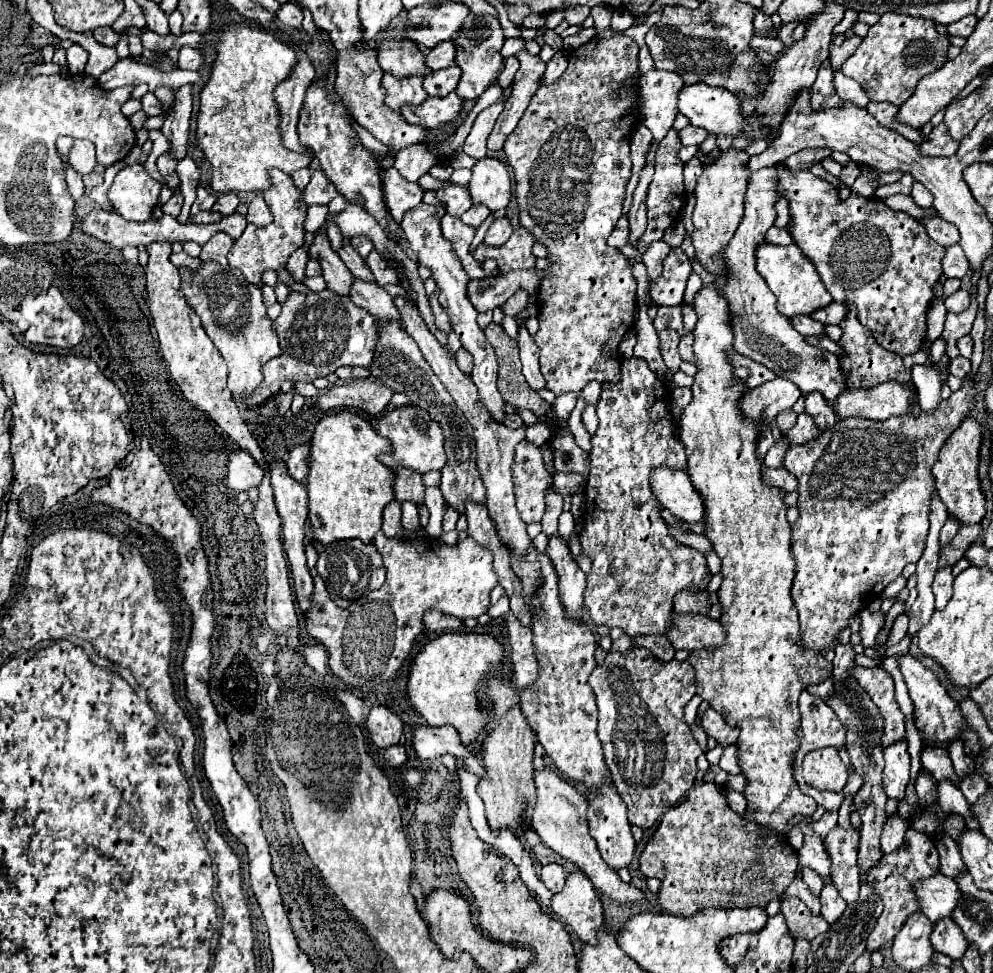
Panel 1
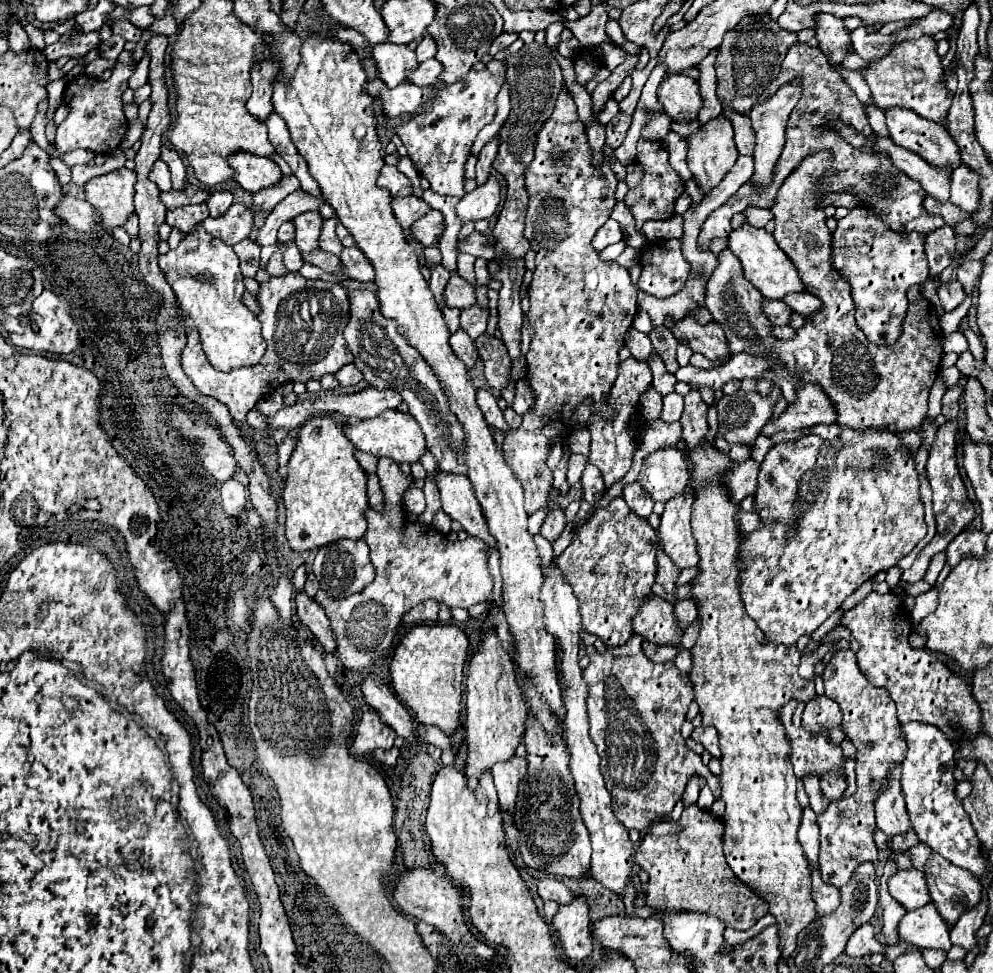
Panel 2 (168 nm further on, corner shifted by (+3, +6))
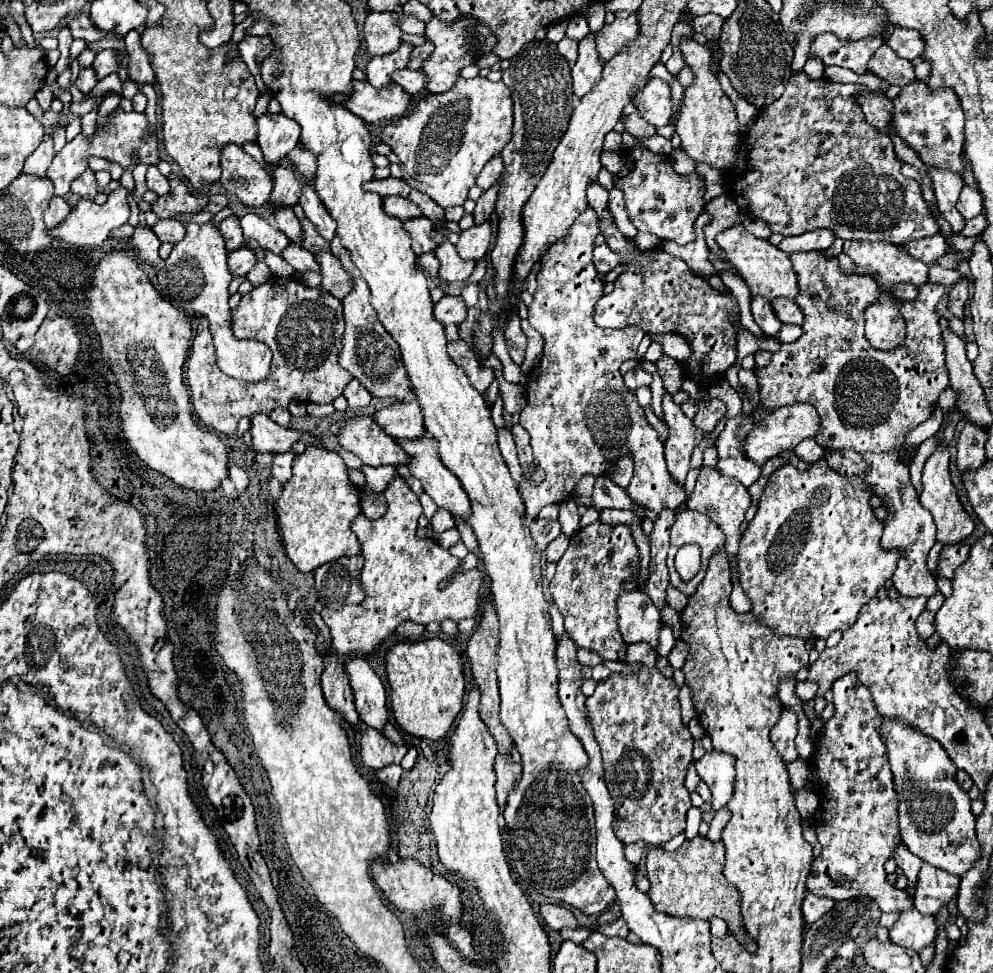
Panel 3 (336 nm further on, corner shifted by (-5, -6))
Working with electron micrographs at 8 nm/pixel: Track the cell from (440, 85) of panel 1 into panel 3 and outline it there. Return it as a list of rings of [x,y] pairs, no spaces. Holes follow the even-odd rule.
[[[405,68],[401,72],[395,72],[393,80],[395,80],[395,84],[399,84],[405,92],[409,92],[413,96],[419,94],[419,92],[423,92],[427,88],[427,74],[423,70],[413,72],[413,70]]]

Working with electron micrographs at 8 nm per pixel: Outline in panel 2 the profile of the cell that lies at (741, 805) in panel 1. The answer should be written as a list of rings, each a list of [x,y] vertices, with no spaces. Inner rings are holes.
[[[595,652],[591,654],[587,670],[583,670],[583,678],[589,686],[589,734],[593,744],[597,746],[597,754],[601,756],[601,774],[611,794],[613,812],[627,830],[645,830],[661,818],[667,818],[675,804],[681,800],[689,778],[695,774],[706,779],[716,799],[721,798],[719,777],[711,774],[701,758],[685,746],[685,738],[679,732],[681,724],[685,722],[687,708],[693,702],[693,686],[689,676],[677,670],[673,662],[655,664],[643,652],[623,658]]]

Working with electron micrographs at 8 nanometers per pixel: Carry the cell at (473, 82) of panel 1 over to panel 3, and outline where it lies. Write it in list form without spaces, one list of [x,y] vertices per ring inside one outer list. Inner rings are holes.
[[[433,14],[431,20],[425,24],[425,34],[435,44],[433,56],[427,60],[423,68],[423,72],[427,72],[429,76],[429,88],[427,88],[429,92],[447,92],[449,88],[453,88],[453,84],[459,80],[461,68],[477,64],[477,60],[483,54],[491,54],[497,44],[497,36],[493,34],[493,30],[487,24],[481,24],[481,20],[471,16],[461,16],[453,22],[445,22]]]

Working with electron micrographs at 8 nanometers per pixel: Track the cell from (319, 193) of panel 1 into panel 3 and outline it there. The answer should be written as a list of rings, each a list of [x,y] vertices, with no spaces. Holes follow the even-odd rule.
[[[247,246],[229,252],[229,266],[233,268],[233,276],[243,276],[243,274],[251,272],[255,268],[255,264],[257,264],[257,256]]]

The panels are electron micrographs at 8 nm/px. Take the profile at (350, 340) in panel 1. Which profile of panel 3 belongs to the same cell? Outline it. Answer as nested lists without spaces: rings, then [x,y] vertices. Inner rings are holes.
[[[271,276],[265,284],[259,288],[253,288],[249,294],[241,298],[239,308],[233,310],[233,332],[235,336],[245,336],[245,338],[255,338],[265,342],[271,352],[273,352],[273,362],[269,376],[263,382],[251,384],[245,380],[229,378],[225,376],[217,364],[215,364],[215,350],[213,344],[209,342],[209,328],[207,320],[199,320],[199,328],[195,332],[195,342],[191,344],[189,358],[187,358],[187,384],[193,400],[193,412],[201,418],[201,422],[209,428],[215,428],[227,436],[237,434],[237,424],[243,416],[253,416],[253,414],[271,414],[275,406],[287,406],[291,400],[301,400],[301,402],[333,402],[337,396],[343,394],[345,386],[353,376],[339,366],[337,358],[343,348],[341,338],[345,332],[345,318],[343,318],[343,304],[335,296],[329,296],[329,292],[321,288],[309,288],[297,278],[281,278],[281,276]]]

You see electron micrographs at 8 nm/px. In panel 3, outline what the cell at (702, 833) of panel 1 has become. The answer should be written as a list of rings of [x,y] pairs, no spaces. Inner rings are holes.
[[[705,836],[685,840],[683,846],[677,848],[675,852],[667,852],[663,846],[651,848],[645,856],[647,878],[651,882],[651,890],[647,894],[655,904],[655,910],[665,912],[669,916],[701,920],[723,918],[729,924],[731,934],[739,940],[739,944],[745,944],[745,950],[753,952],[757,948],[757,940],[753,940],[745,930],[741,914],[741,896],[739,890],[725,880],[723,862],[725,862],[723,842],[711,842]]]

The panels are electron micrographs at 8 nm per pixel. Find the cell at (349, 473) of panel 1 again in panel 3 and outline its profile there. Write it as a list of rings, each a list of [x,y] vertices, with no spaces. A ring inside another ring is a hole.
[[[307,446],[293,462],[293,476],[287,480],[277,506],[285,552],[297,570],[313,572],[341,556],[355,556],[361,552],[361,542],[351,530],[351,524],[361,514],[361,492],[351,484],[347,466],[337,452],[321,446]]]

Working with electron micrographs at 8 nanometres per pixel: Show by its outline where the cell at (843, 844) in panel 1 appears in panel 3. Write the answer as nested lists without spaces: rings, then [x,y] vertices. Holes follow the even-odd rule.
[[[847,672],[845,676],[837,678],[833,682],[833,704],[835,714],[825,722],[825,734],[815,744],[813,750],[813,762],[819,768],[819,780],[821,780],[821,804],[813,816],[813,824],[817,828],[819,842],[823,846],[823,854],[813,862],[811,874],[809,874],[809,892],[823,898],[833,900],[849,900],[857,896],[869,896],[873,898],[883,912],[905,912],[913,908],[913,896],[907,890],[899,890],[893,884],[889,884],[885,874],[885,850],[893,850],[895,842],[899,840],[899,794],[895,790],[893,772],[889,766],[889,752],[885,742],[881,740],[881,724],[883,718],[879,716],[869,688],[865,688],[857,672]]]

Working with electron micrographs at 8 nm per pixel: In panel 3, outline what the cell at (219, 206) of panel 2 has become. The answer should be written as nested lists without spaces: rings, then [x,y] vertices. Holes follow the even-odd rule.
[[[231,214],[229,218],[225,218],[225,220],[219,224],[219,232],[221,232],[221,236],[225,238],[227,250],[241,248],[241,244],[243,244],[243,232],[241,232],[237,214]]]

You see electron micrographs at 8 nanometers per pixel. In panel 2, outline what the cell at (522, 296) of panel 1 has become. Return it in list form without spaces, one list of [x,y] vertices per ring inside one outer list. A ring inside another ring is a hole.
[[[429,210],[417,224],[413,224],[409,238],[423,246],[437,246],[437,236],[441,234],[443,214],[439,210]]]

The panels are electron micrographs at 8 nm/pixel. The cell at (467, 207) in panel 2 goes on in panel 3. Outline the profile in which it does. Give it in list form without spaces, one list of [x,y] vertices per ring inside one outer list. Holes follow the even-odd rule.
[[[491,220],[483,224],[473,224],[471,228],[463,230],[457,242],[457,252],[465,260],[481,260],[487,254],[491,242]]]

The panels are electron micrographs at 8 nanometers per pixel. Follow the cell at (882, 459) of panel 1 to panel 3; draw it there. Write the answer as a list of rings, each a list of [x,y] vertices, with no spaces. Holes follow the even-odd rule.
[[[821,458],[817,462],[813,462],[807,470],[797,470],[791,464],[781,466],[771,478],[769,484],[759,500],[759,508],[755,518],[749,522],[747,532],[741,538],[741,546],[739,546],[739,582],[743,586],[743,592],[747,594],[747,598],[751,600],[751,614],[763,624],[767,626],[771,632],[781,634],[781,636],[793,636],[793,638],[801,638],[805,642],[815,642],[819,638],[827,638],[831,632],[835,630],[845,630],[849,624],[853,624],[853,620],[857,620],[857,614],[861,610],[863,604],[867,604],[871,598],[875,598],[877,590],[881,586],[885,586],[887,580],[891,580],[895,568],[897,568],[897,560],[901,556],[901,552],[897,548],[893,550],[885,550],[881,546],[881,536],[883,536],[883,520],[879,520],[875,516],[875,510],[871,506],[871,498],[873,498],[873,488],[867,486],[861,478],[851,476],[845,478],[839,472],[835,472],[833,468],[829,468],[827,460]]]

